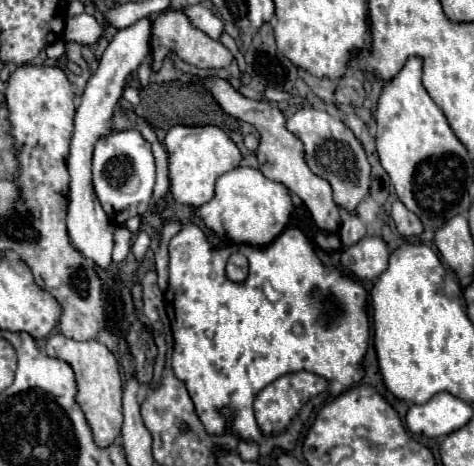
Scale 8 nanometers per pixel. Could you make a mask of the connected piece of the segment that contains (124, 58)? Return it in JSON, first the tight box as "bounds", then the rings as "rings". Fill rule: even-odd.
{"bounds":[67,19,151,269],"rings":[[[139,19],[135,25],[117,31],[109,47],[105,49],[97,71],[91,75],[83,97],[81,105],[77,107],[75,115],[75,133],[71,139],[71,149],[67,157],[67,169],[71,175],[69,183],[69,209],[67,209],[67,231],[71,237],[73,247],[83,253],[87,259],[95,261],[97,267],[107,269],[111,265],[111,251],[113,251],[113,223],[105,215],[91,183],[91,157],[93,157],[93,147],[95,143],[109,135],[111,129],[111,115],[115,105],[121,99],[123,87],[125,87],[125,77],[143,63],[143,59],[149,55],[149,35],[151,35],[151,21]]]}

